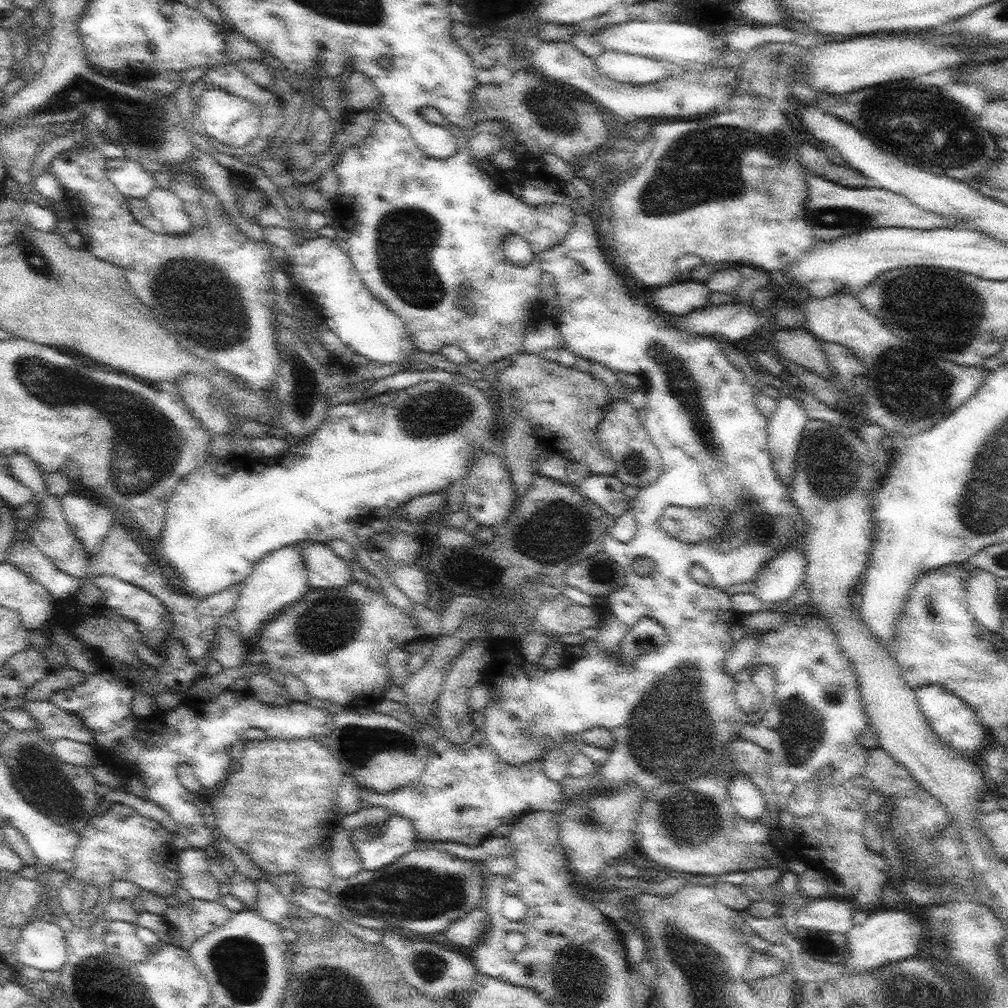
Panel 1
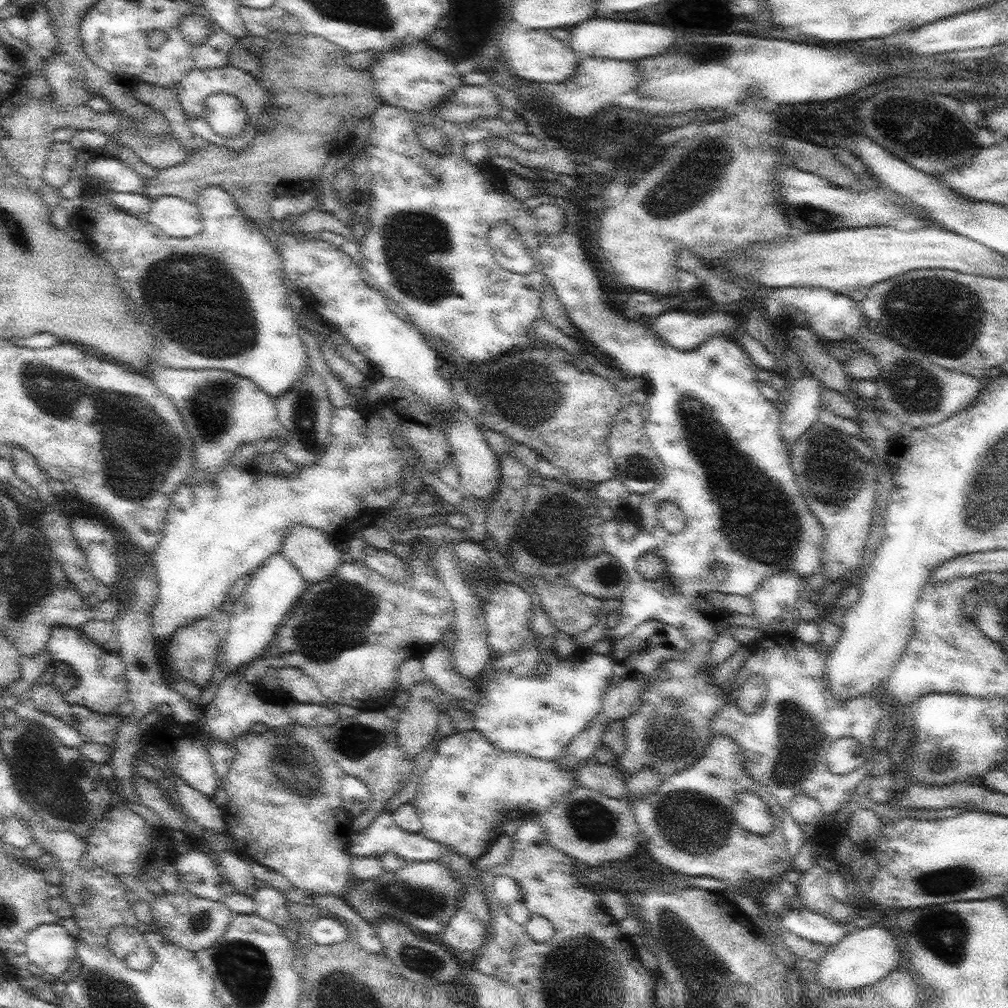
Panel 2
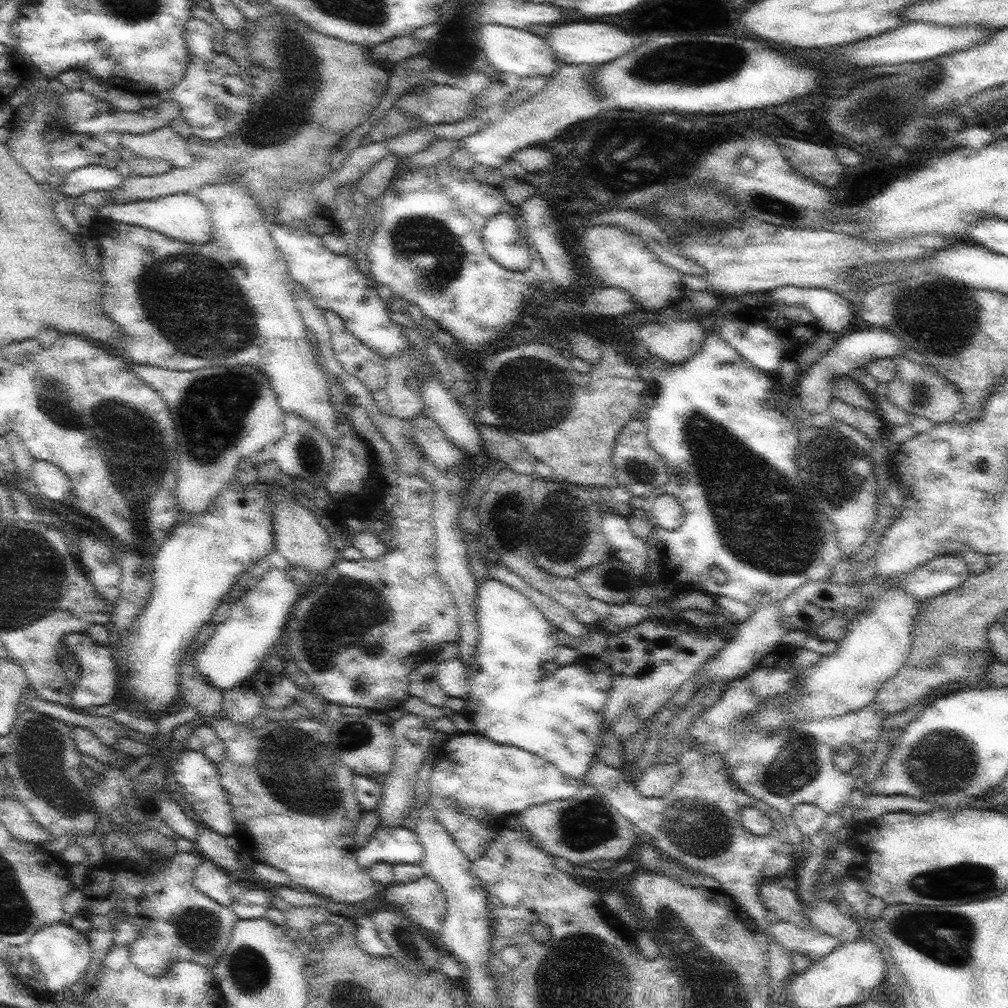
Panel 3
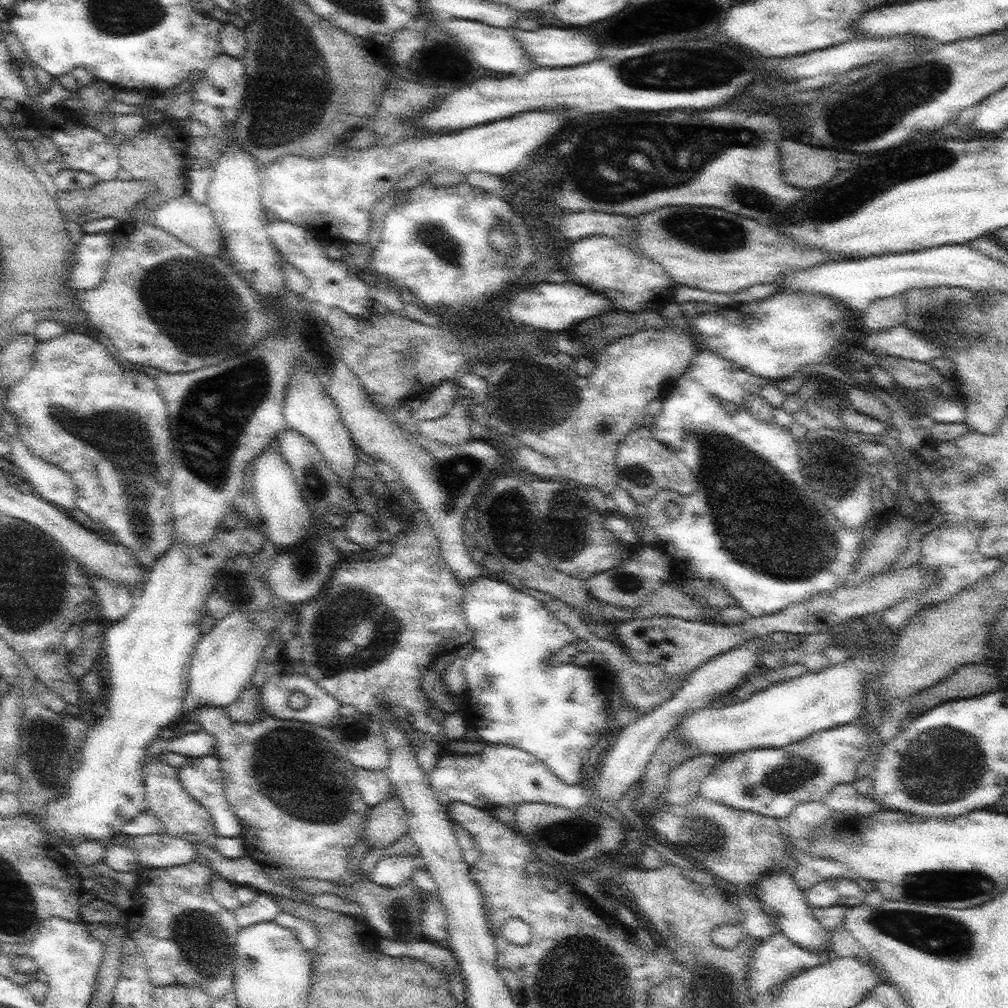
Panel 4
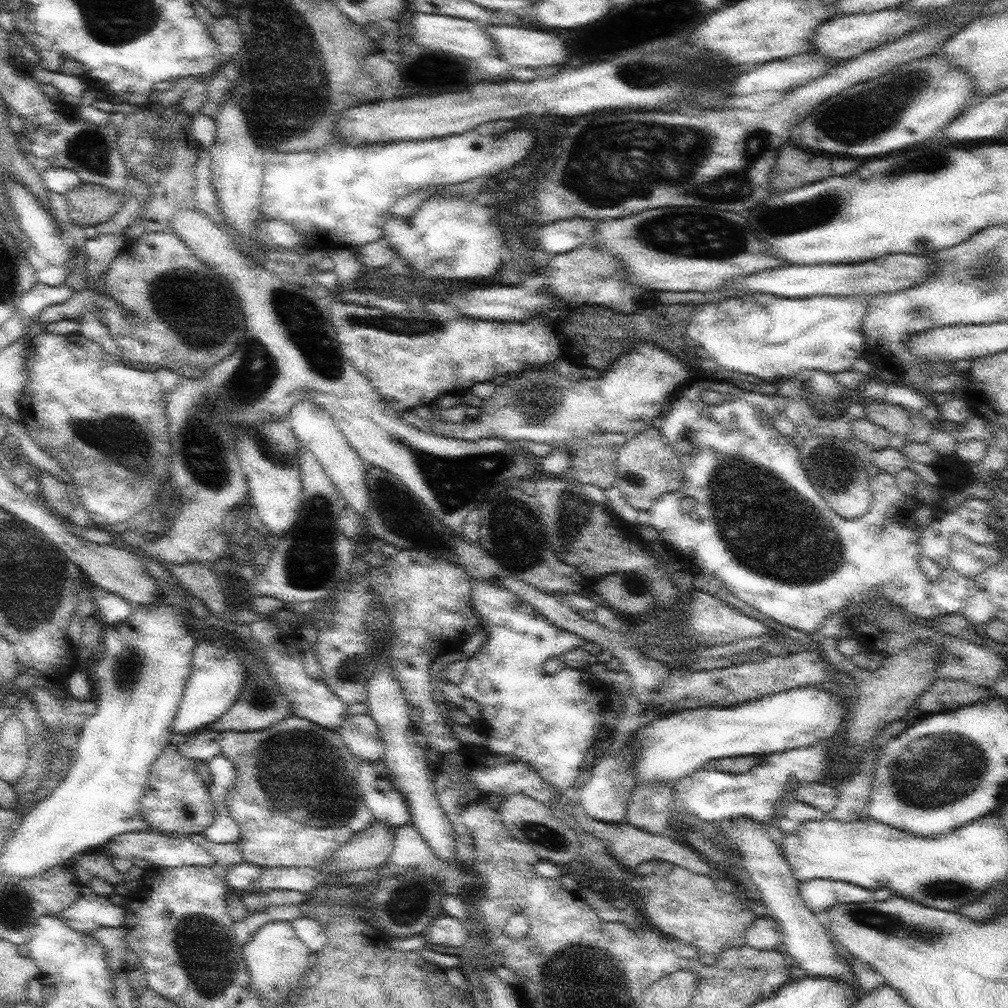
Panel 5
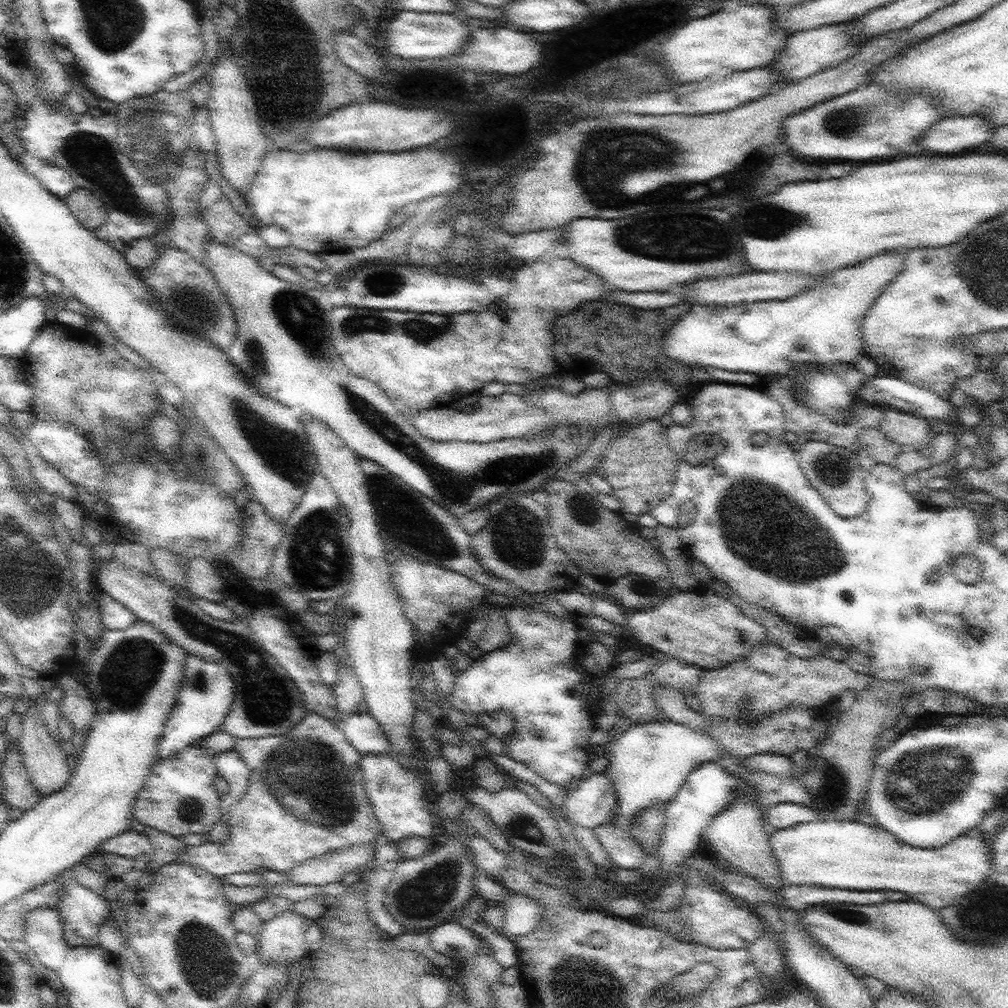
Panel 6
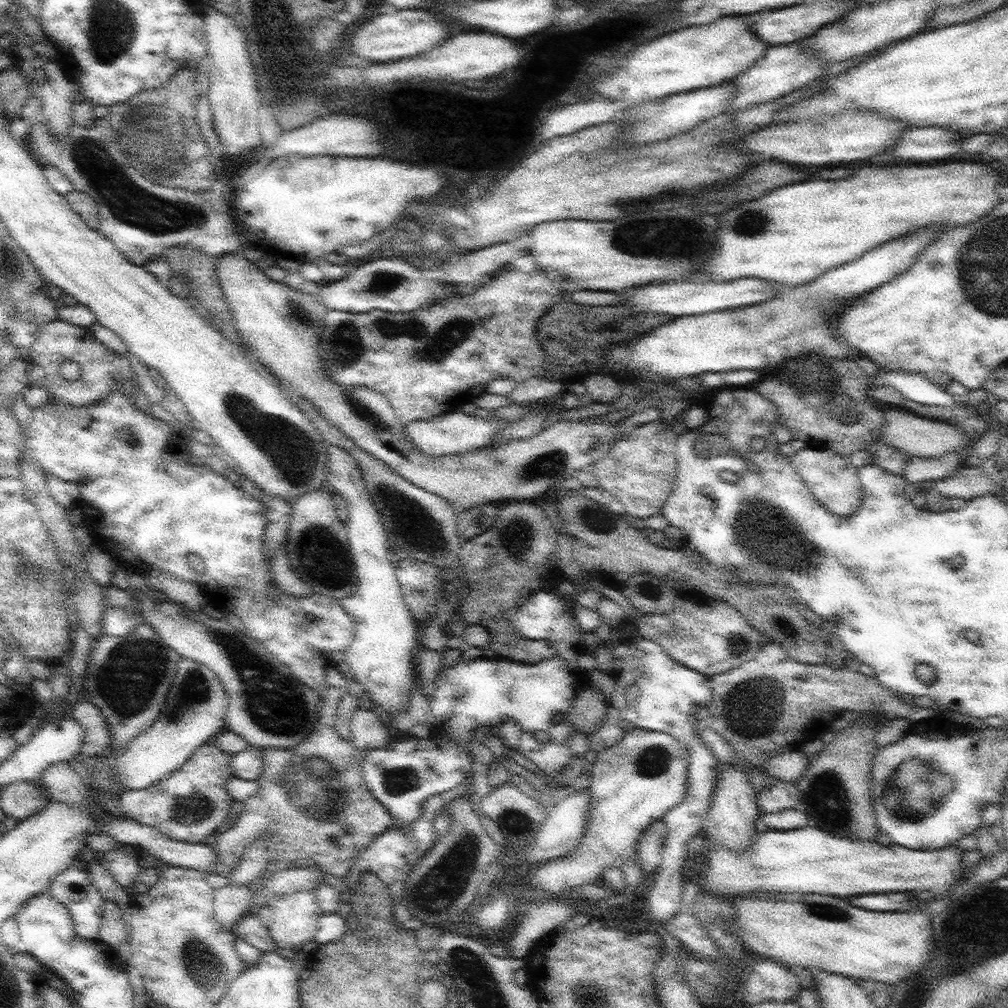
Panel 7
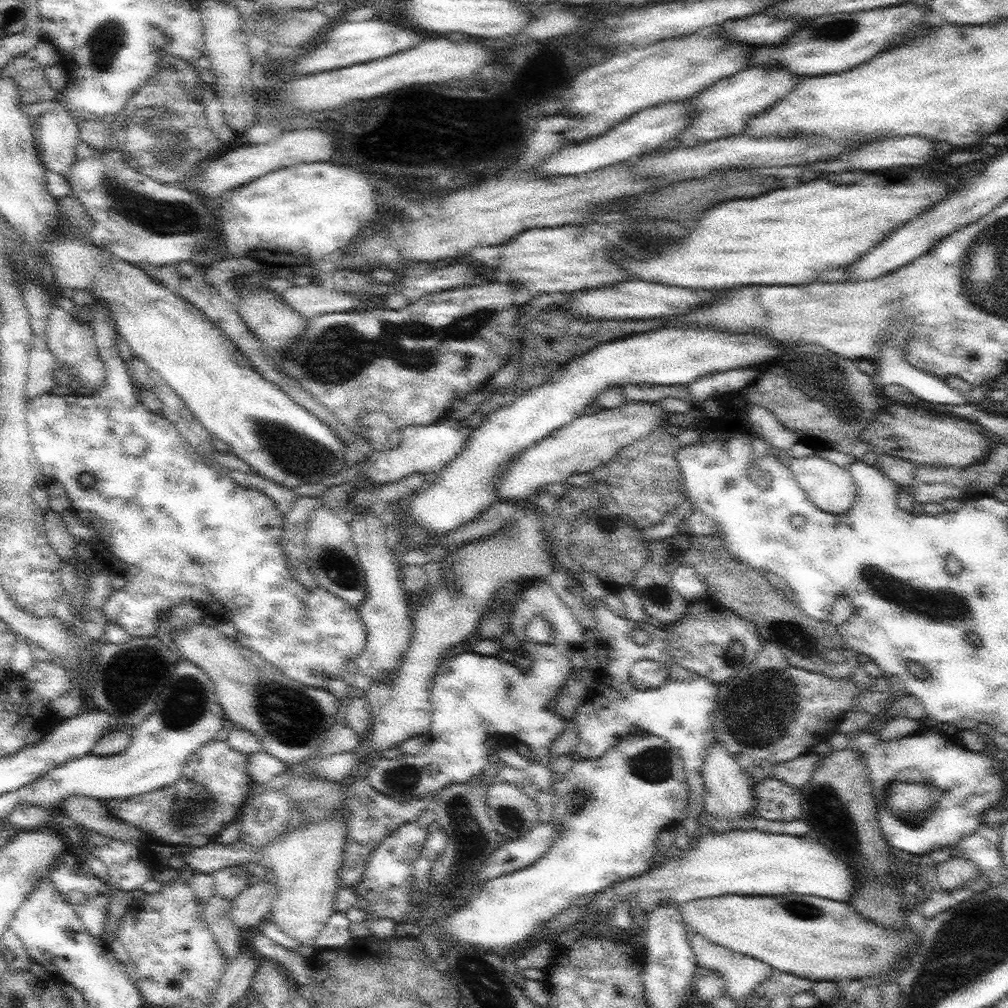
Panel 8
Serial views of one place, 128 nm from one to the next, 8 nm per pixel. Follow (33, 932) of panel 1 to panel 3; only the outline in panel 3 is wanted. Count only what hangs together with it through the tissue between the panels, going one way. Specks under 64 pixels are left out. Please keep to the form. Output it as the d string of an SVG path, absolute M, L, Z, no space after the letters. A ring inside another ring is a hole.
M55 923L38 930L28 943L29 960L39 968L38 973L46 977L46 989L50 994L58 991L70 993L72 985L85 979L91 957L90 942L86 934L78 932L70 923Z

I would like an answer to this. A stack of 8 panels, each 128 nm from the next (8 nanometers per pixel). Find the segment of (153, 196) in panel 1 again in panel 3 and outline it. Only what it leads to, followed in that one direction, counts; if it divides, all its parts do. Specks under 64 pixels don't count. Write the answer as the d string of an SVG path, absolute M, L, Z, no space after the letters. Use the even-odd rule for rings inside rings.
M180 193L151 201L110 203L102 206L98 214L104 219L114 219L116 222L149 228L165 236L184 241L186 244L201 245L203 242L212 240L212 234L214 234L210 211L197 195Z

